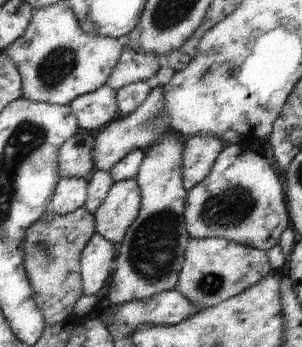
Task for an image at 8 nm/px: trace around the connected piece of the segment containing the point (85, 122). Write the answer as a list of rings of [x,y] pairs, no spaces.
[[[108,84],[99,90],[84,94],[70,102],[70,108],[78,127],[95,134],[101,126],[114,121],[118,116],[117,91]]]

